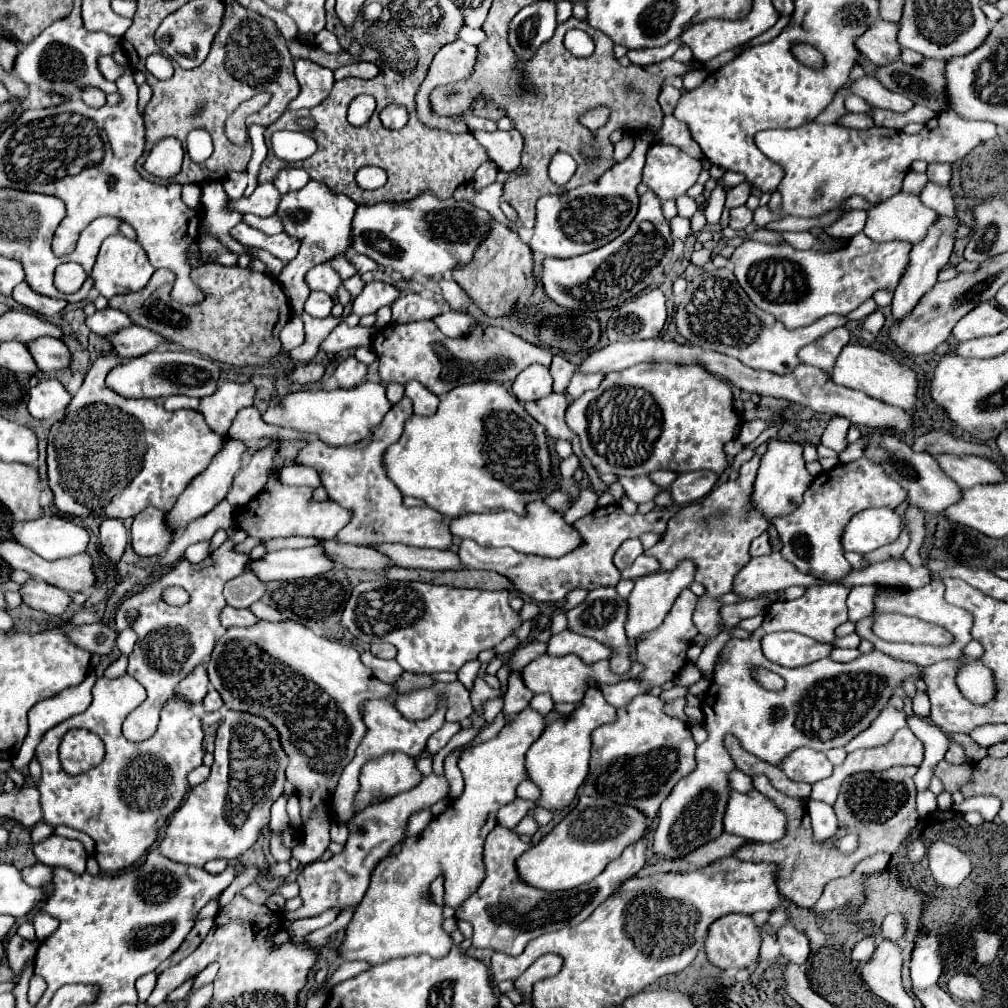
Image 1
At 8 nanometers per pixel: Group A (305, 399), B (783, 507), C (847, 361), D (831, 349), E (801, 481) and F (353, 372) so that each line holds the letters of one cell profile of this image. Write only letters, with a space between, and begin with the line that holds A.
A
B E
C
D
F

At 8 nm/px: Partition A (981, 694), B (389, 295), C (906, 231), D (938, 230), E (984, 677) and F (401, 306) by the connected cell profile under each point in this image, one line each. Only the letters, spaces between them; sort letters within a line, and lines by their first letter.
A E
B
C
D
F

